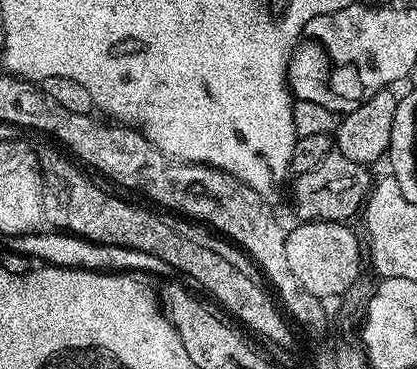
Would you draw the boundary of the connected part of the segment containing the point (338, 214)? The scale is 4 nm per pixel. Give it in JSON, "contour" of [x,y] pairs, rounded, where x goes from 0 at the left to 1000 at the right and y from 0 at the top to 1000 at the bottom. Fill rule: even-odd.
{"contour":[[[796,412],[753,461],[741,461],[727,472],[712,474],[705,491],[705,558],[715,566],[715,591],[736,602],[830,602],[849,577],[861,577],[871,561],[873,545],[882,531],[882,518],[892,504],[890,463],[875,450],[854,444],[835,434],[820,417]]]}

